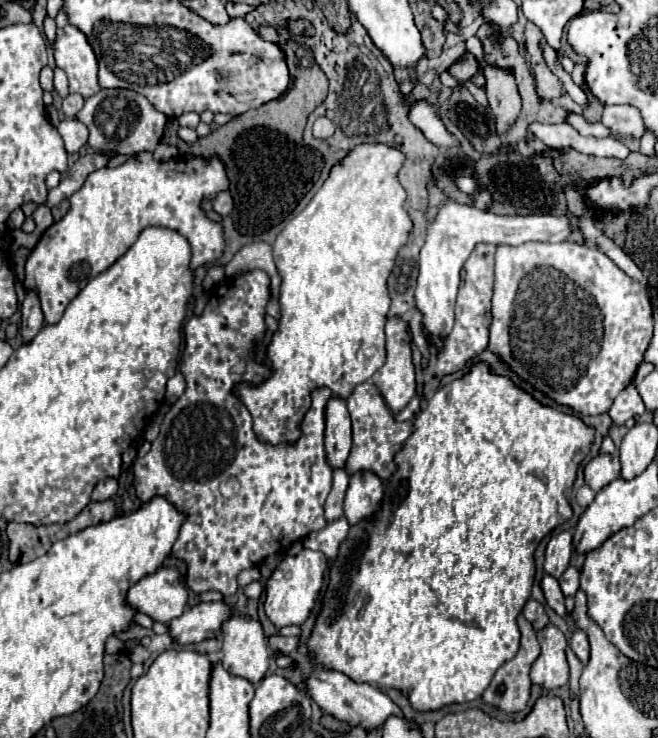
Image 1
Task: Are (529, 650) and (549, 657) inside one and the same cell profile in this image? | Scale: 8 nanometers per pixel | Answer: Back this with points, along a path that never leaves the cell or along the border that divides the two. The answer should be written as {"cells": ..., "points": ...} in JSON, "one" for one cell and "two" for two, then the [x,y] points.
{"cells":"two","points":[[533,683],[530,676],[531,667],[541,652],[537,631]]}

